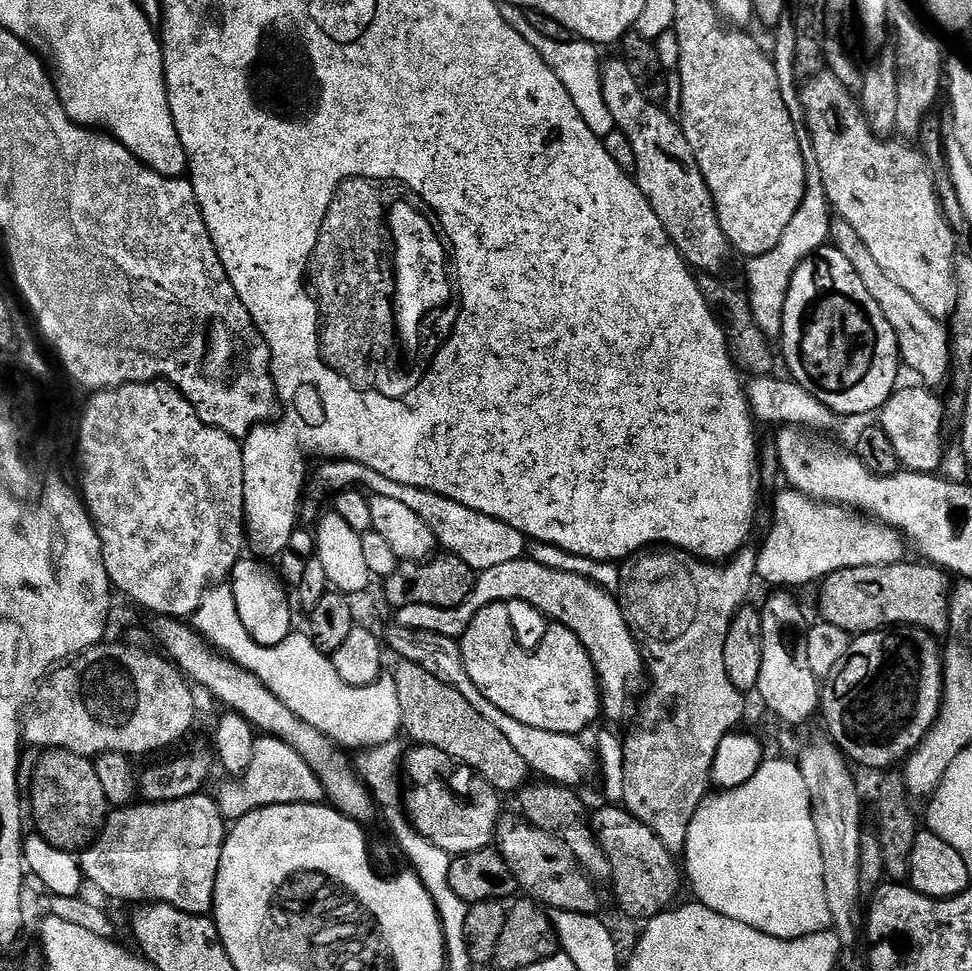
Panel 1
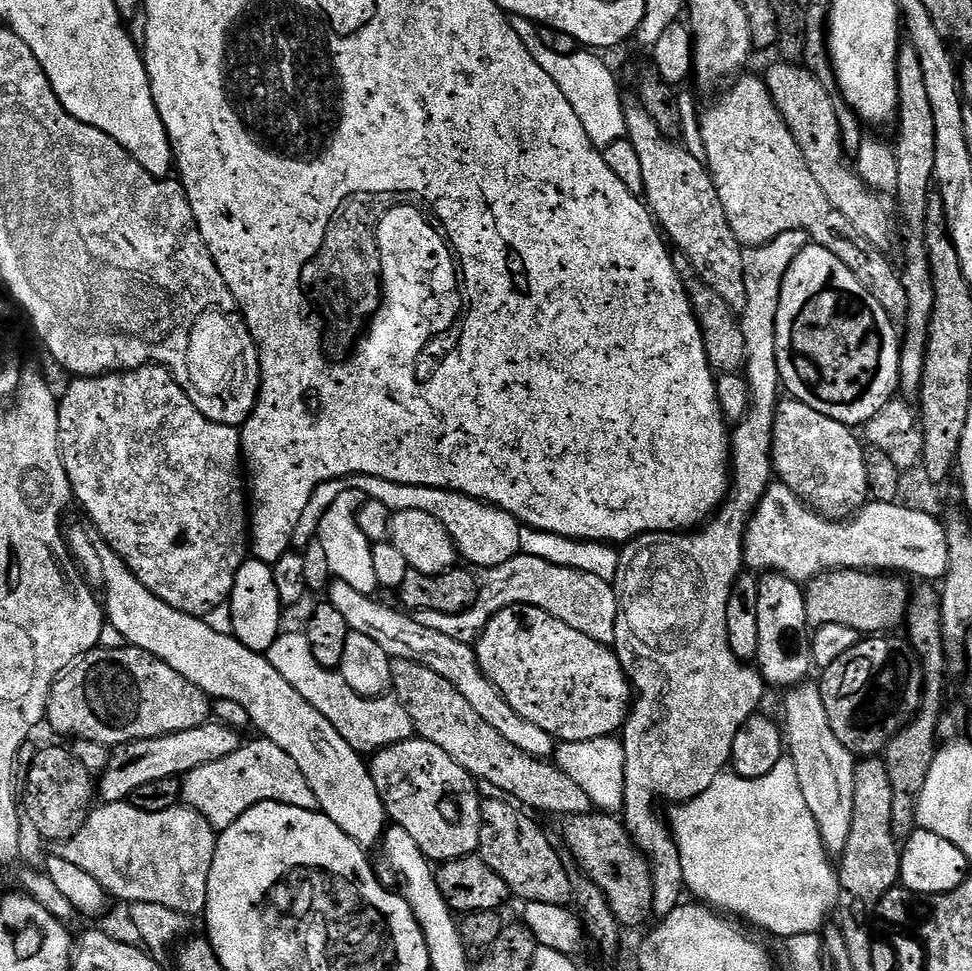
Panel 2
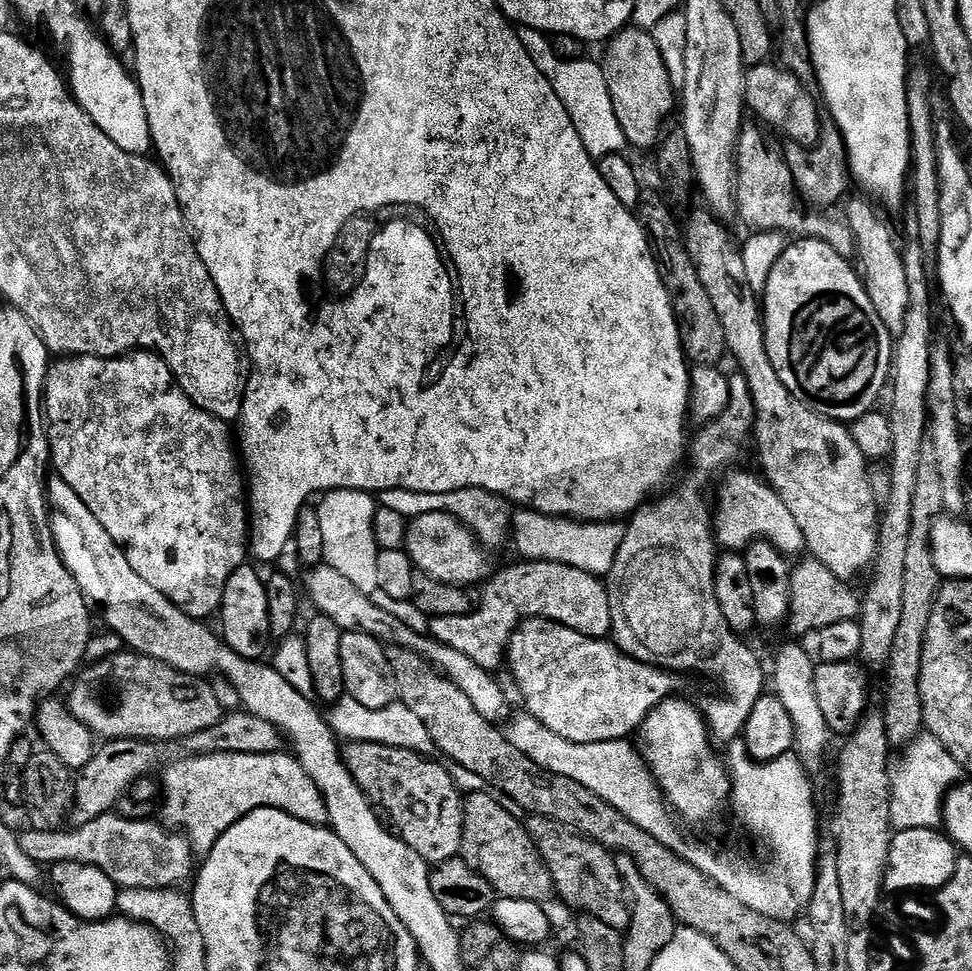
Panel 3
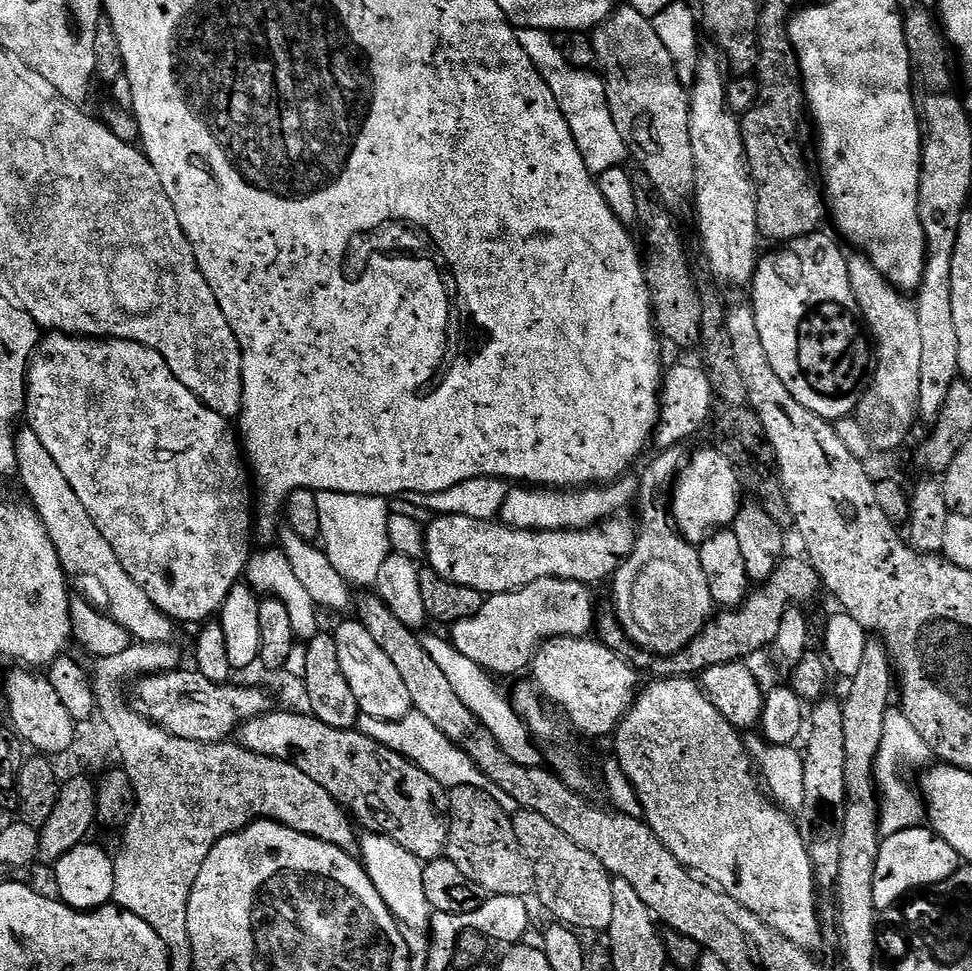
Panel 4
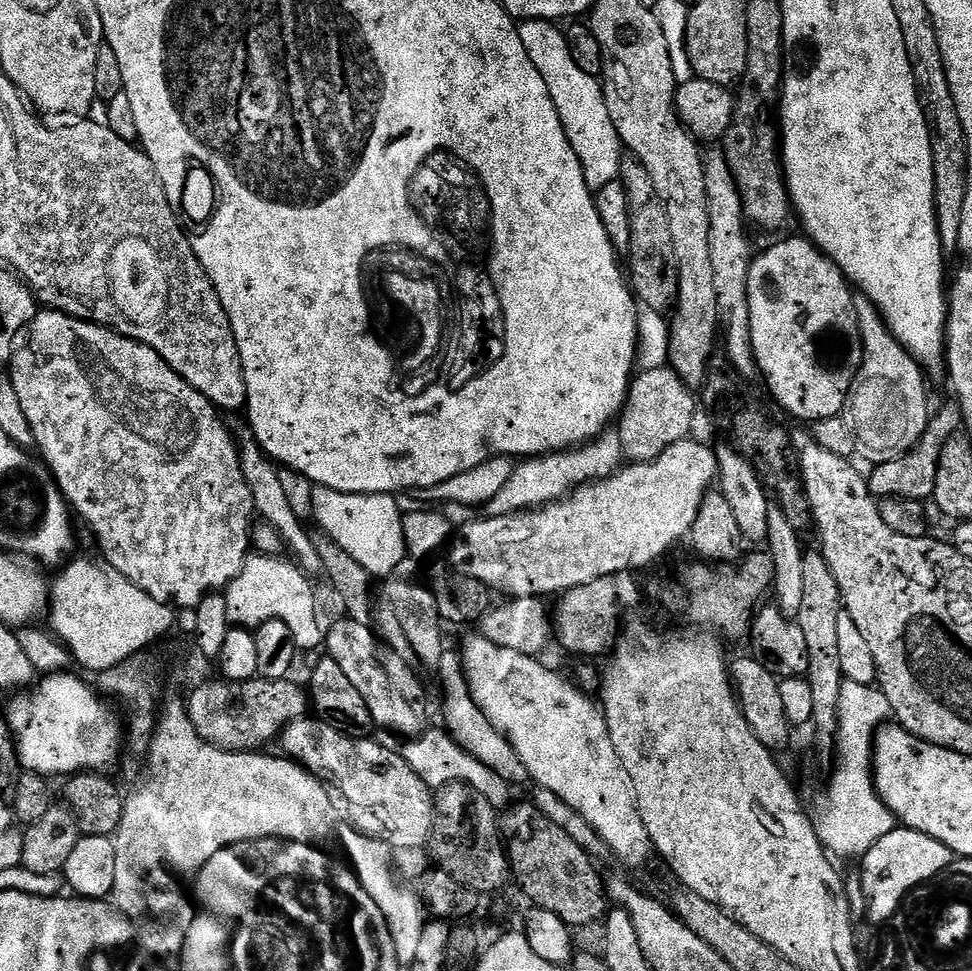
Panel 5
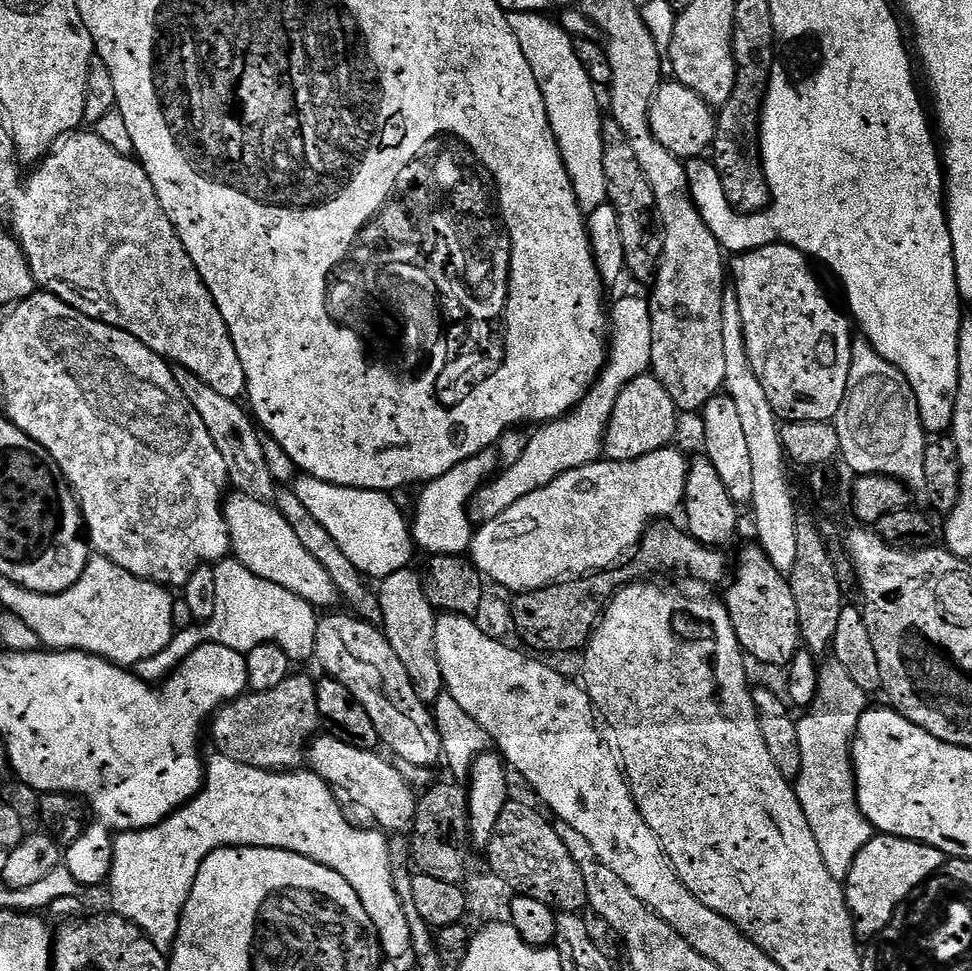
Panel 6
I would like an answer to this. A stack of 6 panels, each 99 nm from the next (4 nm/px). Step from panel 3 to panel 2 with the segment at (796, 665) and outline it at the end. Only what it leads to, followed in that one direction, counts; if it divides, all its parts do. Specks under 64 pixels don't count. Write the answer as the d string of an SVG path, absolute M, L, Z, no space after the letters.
M805 682L787 689L784 696L784 720L782 731L786 752L798 770L798 786L806 797L806 806L814 814L818 834L829 857L839 857L850 836L850 822L854 810L854 774L858 763L842 742L838 742L834 730L830 730L830 718L826 718L826 705L822 703L819 683Z

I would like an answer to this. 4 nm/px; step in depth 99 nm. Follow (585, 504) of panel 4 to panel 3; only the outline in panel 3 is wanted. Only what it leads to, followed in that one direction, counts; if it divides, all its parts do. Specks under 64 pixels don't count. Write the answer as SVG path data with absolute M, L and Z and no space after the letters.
M520 508L512 513L511 543L516 543L517 557L529 560L549 560L566 566L574 566L578 570L586 570L592 576L607 577L608 571L614 566L614 558L618 558L618 550L624 541L625 525L620 522L585 522L569 520L563 516L547 516L534 512L531 508Z

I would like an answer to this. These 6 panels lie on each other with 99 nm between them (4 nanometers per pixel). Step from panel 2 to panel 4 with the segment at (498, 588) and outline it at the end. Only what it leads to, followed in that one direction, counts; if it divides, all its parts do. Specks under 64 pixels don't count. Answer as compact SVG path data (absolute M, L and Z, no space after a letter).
M538 578L538 582L530 582L530 586L522 586L513 592L497 592L489 595L484 601L482 610L470 618L462 618L462 622L451 625L450 639L458 654L466 654L470 662L478 662L485 672L500 676L512 676L531 665L536 652L544 645L545 640L553 640L559 636L587 637L593 631L598 620L598 607L592 597L593 589L589 585L566 578Z

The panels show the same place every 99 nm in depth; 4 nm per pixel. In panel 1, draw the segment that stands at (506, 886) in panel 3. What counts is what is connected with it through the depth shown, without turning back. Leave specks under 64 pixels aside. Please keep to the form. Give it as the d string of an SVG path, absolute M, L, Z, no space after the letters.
M504 814L496 827L494 844L506 866L510 866L519 891L525 897L548 910L576 911L584 915L600 912L600 892L596 889L599 887L587 876L570 850L566 850L559 836L551 836L545 828L528 823L519 814Z

